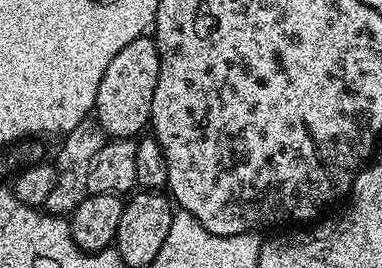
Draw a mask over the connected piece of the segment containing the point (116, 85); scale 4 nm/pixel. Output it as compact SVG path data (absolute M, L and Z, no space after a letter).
M149 34L127 42L127 46L111 58L111 66L103 70L103 82L99 82L95 105L95 119L106 137L115 140L137 138L150 127L151 98L159 82L160 61L161 51L157 49L156 39Z

